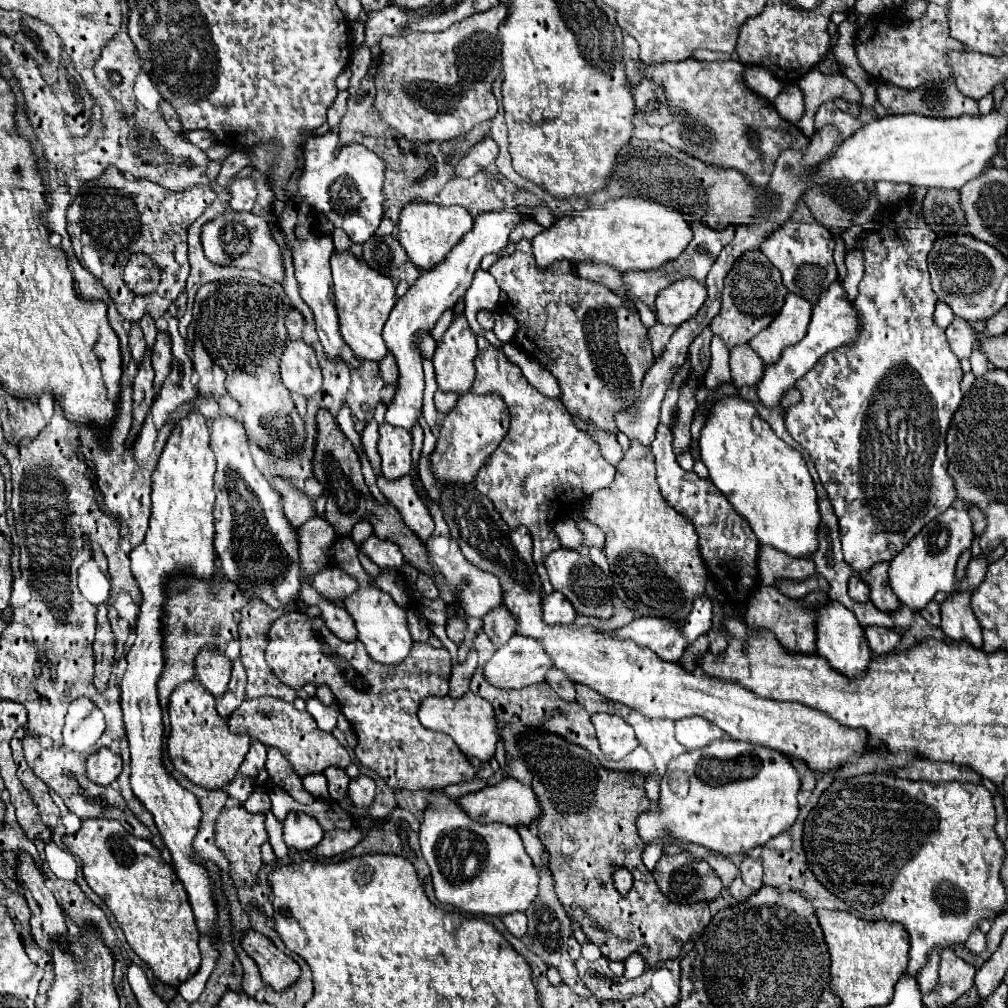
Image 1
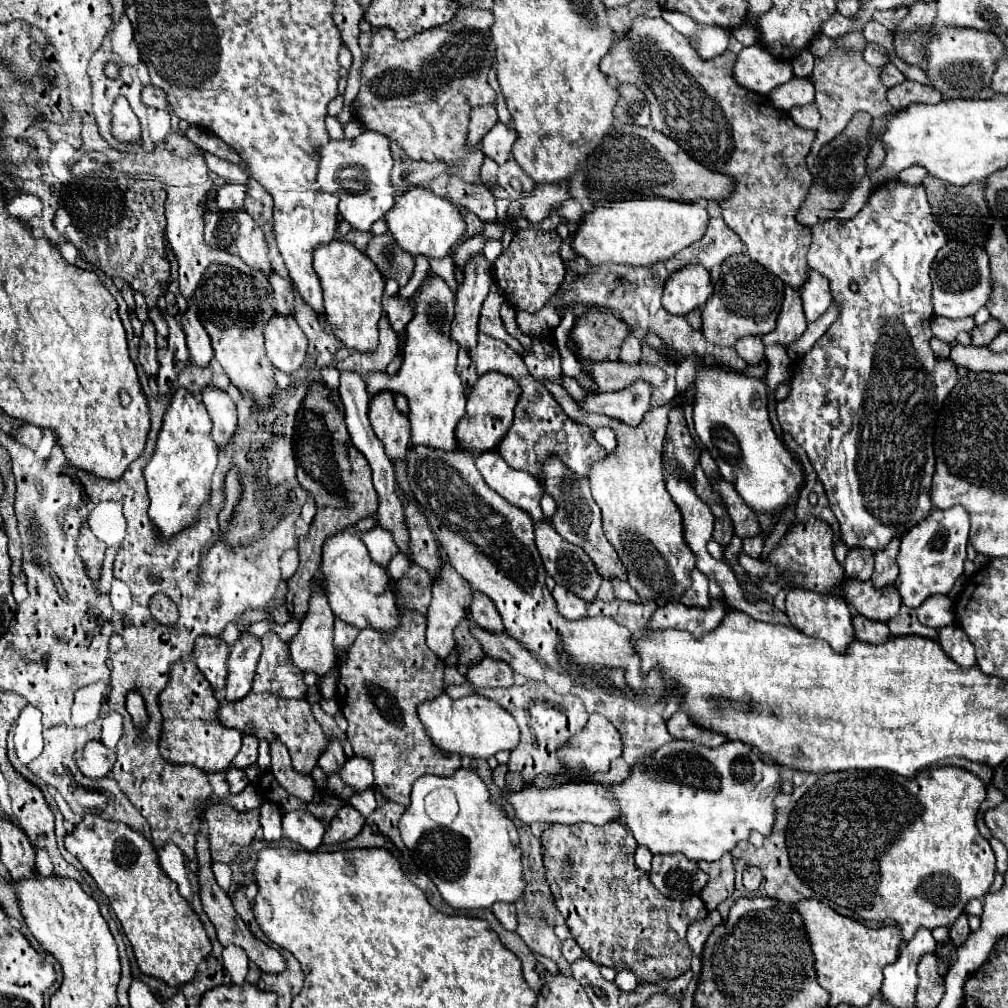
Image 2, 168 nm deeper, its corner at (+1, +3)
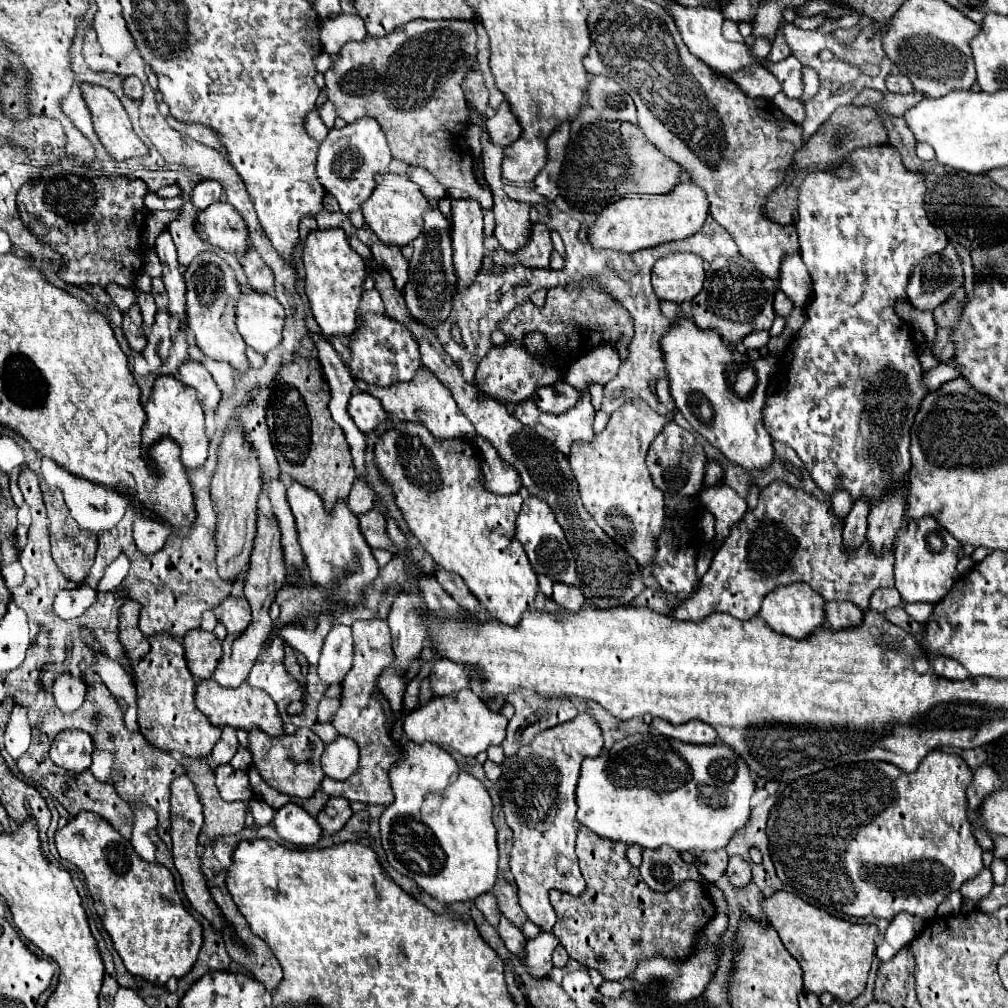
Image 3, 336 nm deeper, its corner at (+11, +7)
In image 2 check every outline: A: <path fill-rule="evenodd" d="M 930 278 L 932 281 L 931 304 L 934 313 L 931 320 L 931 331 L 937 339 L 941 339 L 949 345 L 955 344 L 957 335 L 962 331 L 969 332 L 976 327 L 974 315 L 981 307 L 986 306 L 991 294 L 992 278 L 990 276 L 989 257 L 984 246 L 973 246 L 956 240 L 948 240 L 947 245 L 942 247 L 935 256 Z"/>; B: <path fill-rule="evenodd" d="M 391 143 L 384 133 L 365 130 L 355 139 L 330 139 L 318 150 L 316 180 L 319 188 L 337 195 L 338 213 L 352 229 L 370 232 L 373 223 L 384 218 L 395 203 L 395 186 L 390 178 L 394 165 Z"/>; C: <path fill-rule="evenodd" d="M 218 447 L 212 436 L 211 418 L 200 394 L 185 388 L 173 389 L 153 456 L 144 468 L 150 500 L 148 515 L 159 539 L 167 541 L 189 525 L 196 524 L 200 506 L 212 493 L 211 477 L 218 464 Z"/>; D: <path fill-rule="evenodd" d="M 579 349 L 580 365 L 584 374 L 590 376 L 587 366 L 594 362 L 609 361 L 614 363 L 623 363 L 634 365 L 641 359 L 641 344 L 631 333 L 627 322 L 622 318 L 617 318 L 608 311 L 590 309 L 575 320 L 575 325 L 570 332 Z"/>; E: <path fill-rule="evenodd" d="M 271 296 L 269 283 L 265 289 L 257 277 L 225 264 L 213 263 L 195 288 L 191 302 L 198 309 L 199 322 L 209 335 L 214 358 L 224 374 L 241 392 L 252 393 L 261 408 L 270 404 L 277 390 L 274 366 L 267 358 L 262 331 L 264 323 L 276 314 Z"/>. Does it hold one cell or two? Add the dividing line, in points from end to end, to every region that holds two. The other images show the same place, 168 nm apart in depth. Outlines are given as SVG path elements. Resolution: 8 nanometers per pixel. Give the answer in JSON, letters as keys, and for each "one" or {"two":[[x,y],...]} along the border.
{"A":{"two":[[934,316],[939,315],[951,318],[973,316]]},"B":"one","C":"one","D":{"two":[[631,335],[620,344],[617,355],[620,361]]},"E":"one"}

